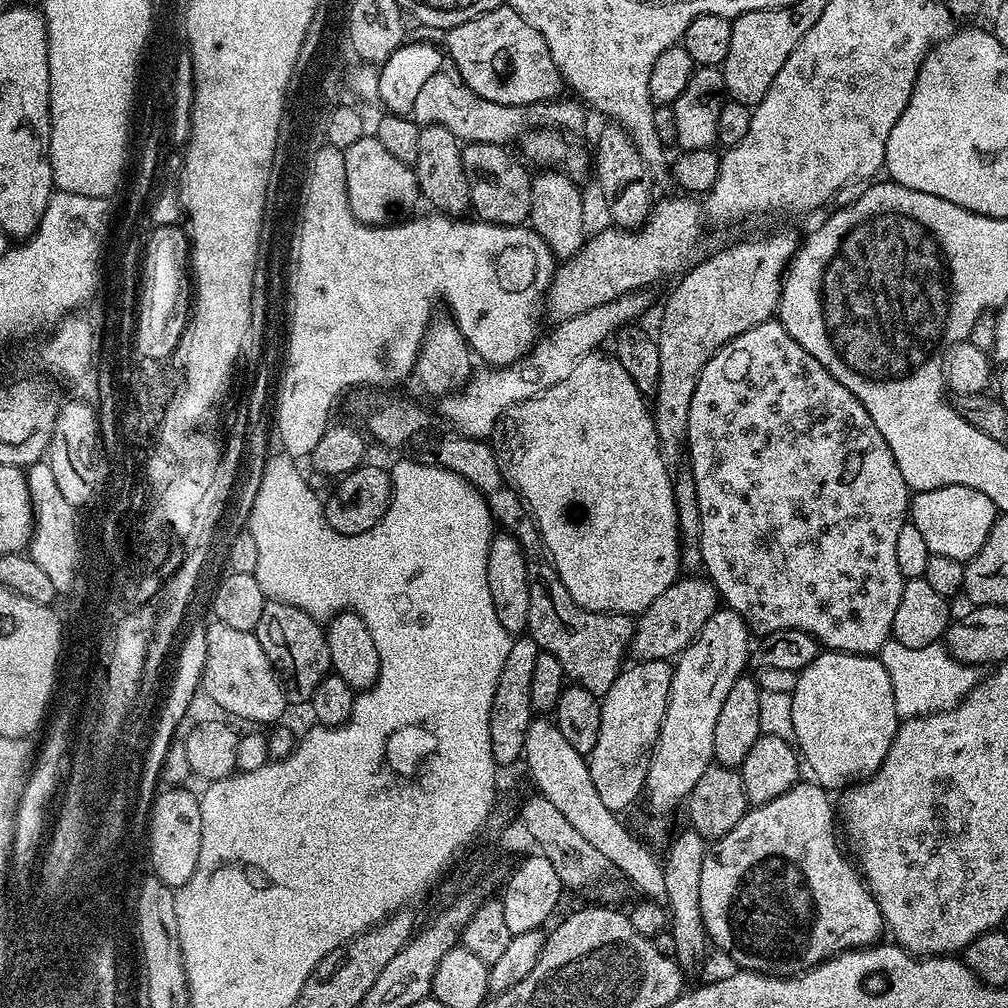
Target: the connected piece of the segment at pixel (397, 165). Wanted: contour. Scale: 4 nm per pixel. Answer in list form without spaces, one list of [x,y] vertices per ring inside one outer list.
[[[366,134],[358,142],[343,149],[348,205],[356,220],[363,224],[383,224],[392,218],[400,218],[415,200],[421,199],[420,183],[416,181],[413,165],[403,164],[390,150],[383,139]]]

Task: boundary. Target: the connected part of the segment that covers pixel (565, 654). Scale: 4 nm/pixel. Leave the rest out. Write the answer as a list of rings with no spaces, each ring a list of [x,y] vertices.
[[[529,563],[528,579],[530,610],[527,635],[534,640],[540,652],[554,654],[554,658],[562,662],[565,677],[575,687],[585,688],[597,698],[602,698],[625,663],[624,652],[626,656],[632,642],[633,617],[584,608],[560,581],[560,575],[551,563]]]

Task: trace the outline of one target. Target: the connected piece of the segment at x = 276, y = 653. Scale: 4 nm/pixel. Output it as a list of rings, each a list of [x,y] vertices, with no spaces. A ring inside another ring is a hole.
[[[268,600],[262,610],[262,618],[258,618],[255,631],[258,642],[262,642],[262,650],[266,650],[266,658],[270,658],[270,666],[276,671],[289,705],[295,706],[311,701],[314,690],[329,675],[332,667],[328,637],[321,621],[306,614],[299,603],[288,600]]]

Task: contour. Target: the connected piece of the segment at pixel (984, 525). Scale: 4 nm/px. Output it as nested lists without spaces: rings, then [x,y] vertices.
[[[942,486],[915,497],[916,516],[914,523],[926,538],[929,553],[934,556],[954,558],[967,562],[982,550],[988,541],[990,530],[996,524],[998,509],[996,503],[982,492],[970,486]]]

